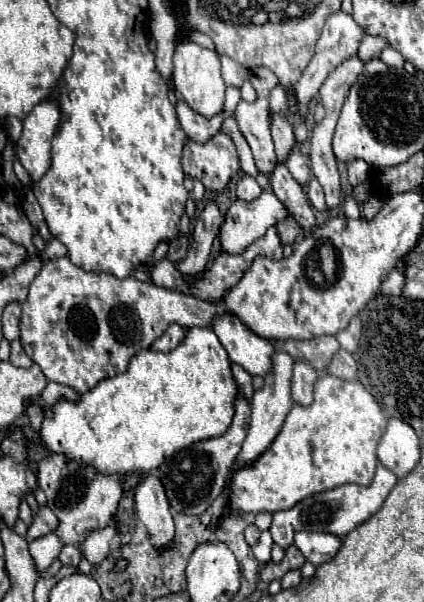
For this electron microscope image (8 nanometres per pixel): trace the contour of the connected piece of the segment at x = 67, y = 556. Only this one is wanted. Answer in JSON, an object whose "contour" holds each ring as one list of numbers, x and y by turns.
{"contour":[[64,545,64,547,62,547,62,551,60,551,60,561,62,561,64,565,78,567,80,559,82,559,82,553,80,553,78,547,74,547,74,545]]}

